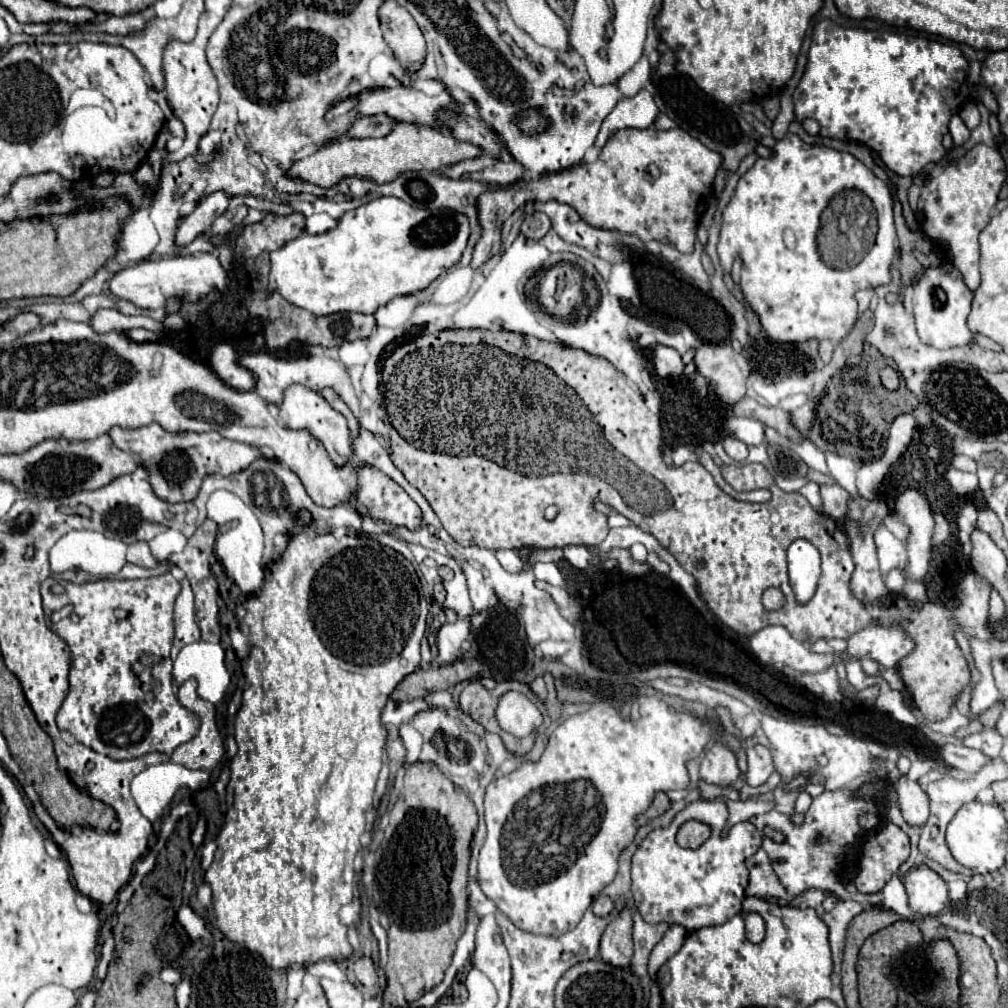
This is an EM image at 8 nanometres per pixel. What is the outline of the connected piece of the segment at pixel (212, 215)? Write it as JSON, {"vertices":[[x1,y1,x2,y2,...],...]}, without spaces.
{"vertices":[[215,192,203,202,199,202,197,208,179,224,175,232,175,244,187,246,199,234,205,234,211,228,213,220,227,210,227,204,229,204,229,196,225,192]]}

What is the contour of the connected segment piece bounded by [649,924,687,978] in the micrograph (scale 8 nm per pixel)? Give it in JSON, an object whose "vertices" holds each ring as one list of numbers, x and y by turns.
{"vertices":[[671,924,669,930,665,932,665,936,661,938,661,942,651,950,649,954,649,970,651,970,651,978,655,978,657,970,663,966,663,962,667,962,675,952,679,952,679,948,683,946,687,930,679,924]]}

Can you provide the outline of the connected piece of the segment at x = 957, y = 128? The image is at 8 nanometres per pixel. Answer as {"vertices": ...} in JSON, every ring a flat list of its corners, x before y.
{"vertices":[[957,114,951,118,949,132,951,132,951,136,953,136,953,148,963,146,963,144,969,140,969,136,971,136,971,130,963,124,963,120,961,120]]}

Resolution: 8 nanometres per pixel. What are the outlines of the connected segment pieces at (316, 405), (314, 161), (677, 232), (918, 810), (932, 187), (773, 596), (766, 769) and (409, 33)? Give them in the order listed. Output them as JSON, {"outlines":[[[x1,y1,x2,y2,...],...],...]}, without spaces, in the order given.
{"outlines":[[[289,386,285,390,285,398,283,398,283,404,279,406,279,414,281,418,287,422,289,428,293,430,307,430,313,438,317,438,329,458,335,462,335,466,345,466,353,454,353,438,349,436,349,428,347,428,347,418,343,414,339,414,337,410,333,410,325,398,317,392,311,392,307,390,305,386]],[[395,124,387,136,381,138,363,138,363,140,349,140,349,138,337,138,331,140,327,146,319,148,315,154,305,156,297,160,285,176,311,182,321,188,333,188,341,178,365,178,377,184,391,182,393,178,401,176,403,172,419,172,429,170,437,172,445,166,457,164,467,158,477,158,481,150,469,142,457,142,451,134,415,126,415,124]],[[619,130,613,134,601,156,593,164,575,166,539,180,517,180,497,190,487,190,477,198,477,216,481,238,475,244,471,268,479,268,501,250,503,222,525,202,557,200,577,210,593,228,635,234,641,240,659,240,675,246,679,252,693,252,697,224,711,198,711,186,721,168,721,154,703,146,685,130]],[[905,776,895,782,895,790,899,796,899,808,909,826,923,826,929,818,929,798,921,790,921,786]],[[977,144,961,160,949,162,937,170,921,188,917,218,923,232,943,244,951,254,951,264,961,272,965,284,975,290,979,278,979,232,989,224,991,208,997,204,997,194,1005,180,1005,162,997,148]],[[767,588,767,590,763,592,763,606,765,606,767,610,779,610,783,604,785,604,785,598,783,598,781,590,777,590,777,588]],[[749,746,747,758,749,758,749,770,745,774,745,782,749,786,765,784,767,778,771,776,771,772,775,770,771,752,765,746]],[[383,2,379,10,383,38,407,74,417,72,425,60,425,38,413,16,397,2]]]}

